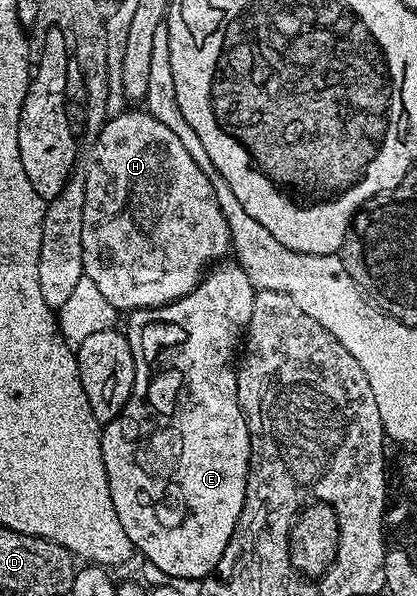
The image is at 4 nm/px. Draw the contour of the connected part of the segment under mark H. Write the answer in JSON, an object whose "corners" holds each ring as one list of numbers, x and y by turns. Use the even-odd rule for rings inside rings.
{"corners":[[123,110,119,116,112,116,107,119,106,124,100,130,98,136,93,137,94,146,90,150,90,161,84,168,86,185,84,186,84,206,83,206,83,270,88,278,92,278,92,283,99,288,100,294,112,302,116,310,133,310,135,308,155,308,171,304,182,296,187,296,193,288,204,279,208,269,215,262,221,261,225,252,229,253,232,248,230,241,230,227,220,210,220,202,216,202,216,194,212,190,210,173,200,170,184,150,184,142,164,126,155,116,150,115,145,110,139,112,130,112]]}

